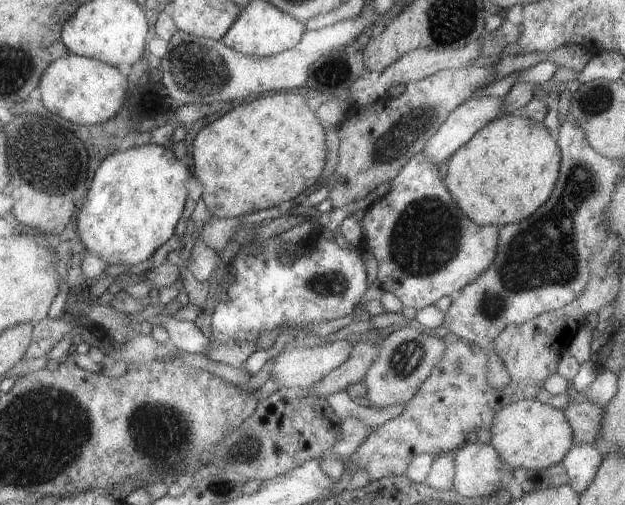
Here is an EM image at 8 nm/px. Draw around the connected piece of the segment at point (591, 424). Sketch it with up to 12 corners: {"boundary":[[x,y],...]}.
{"boundary":[[573,382],[562,410],[574,444],[602,437],[603,407],[590,403]]}

